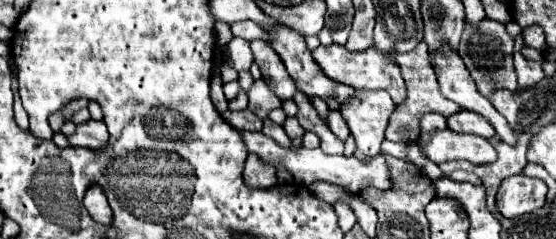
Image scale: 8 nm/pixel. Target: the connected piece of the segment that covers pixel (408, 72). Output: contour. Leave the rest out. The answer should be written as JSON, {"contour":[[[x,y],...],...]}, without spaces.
{"contour":[[[425,42],[417,44],[415,50],[411,50],[409,54],[391,54],[391,58],[401,66],[405,84],[407,84],[407,100],[395,108],[395,112],[391,114],[389,126],[387,126],[387,140],[399,140],[399,142],[415,142],[419,138],[419,122],[423,118],[423,114],[427,112],[439,112],[443,116],[453,116],[457,114],[461,108],[447,100],[437,86],[437,78],[435,78],[435,70],[429,62],[429,48]]]}

